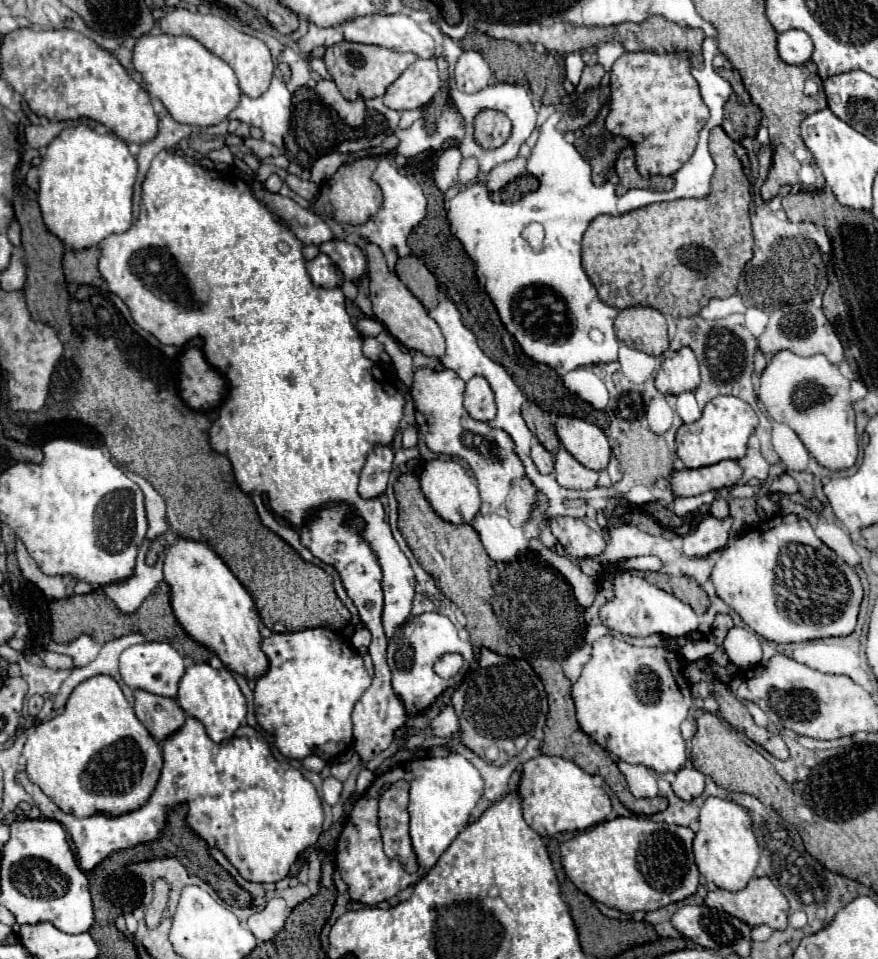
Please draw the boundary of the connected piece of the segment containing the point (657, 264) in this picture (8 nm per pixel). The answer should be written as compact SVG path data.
M714 127L710 131L710 155L716 163L716 171L714 171L714 177L712 177L712 183L710 183L710 193L704 197L704 199L676 199L676 201L670 201L670 203L652 203L652 205L646 205L646 207L640 207L640 209L634 209L634 211L628 211L624 215L598 215L590 227L586 229L584 233L584 239L582 239L582 267L586 271L586 275L590 277L590 281L594 283L594 287L598 289L598 297L616 307L616 309L626 309L626 307L634 307L634 305L646 305L646 307L654 307L658 309L660 313L664 315L672 315L672 317L686 317L686 315L694 315L694 313L700 313L700 309L704 305L708 305L708 301L712 297L730 297L736 293L736 283L742 275L742 269L744 265L752 259L752 245L754 245L754 239L752 239L752 229L750 229L750 215L748 215L748 207L750 207L750 183L748 183L748 177L746 177L746 149L732 141L722 127Z

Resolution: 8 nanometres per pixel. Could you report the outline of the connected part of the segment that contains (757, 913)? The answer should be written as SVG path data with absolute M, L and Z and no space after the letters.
M756 877L752 879L746 889L730 893L724 889L714 889L708 891L706 895L706 905L714 907L718 911L726 911L734 917L738 917L740 921L748 923L748 925L768 925L772 929L786 929L786 915L788 915L788 901L782 895L782 891L778 887L774 887L774 883L768 877Z

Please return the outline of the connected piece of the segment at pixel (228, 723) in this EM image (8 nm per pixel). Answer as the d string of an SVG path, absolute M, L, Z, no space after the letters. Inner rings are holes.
M196 663L188 667L184 673L184 679L180 681L176 699L180 707L186 711L186 715L202 721L208 737L214 743L230 739L246 717L246 697L242 695L232 671L228 671L226 667L214 669L208 663Z

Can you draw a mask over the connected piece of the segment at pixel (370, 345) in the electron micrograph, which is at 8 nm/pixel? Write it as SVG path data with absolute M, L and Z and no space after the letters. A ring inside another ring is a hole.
M364 337L364 347L362 347L364 355L372 361L378 361L380 359L380 353L384 351L384 345L376 339L376 337Z

